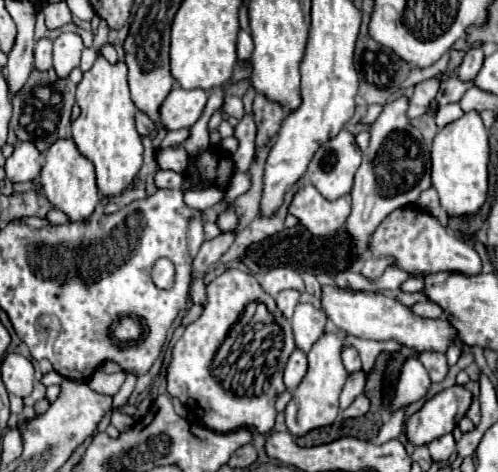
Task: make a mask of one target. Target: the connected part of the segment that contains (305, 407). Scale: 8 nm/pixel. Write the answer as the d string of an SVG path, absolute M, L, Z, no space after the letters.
M324 333L316 343L314 347L310 349L310 353L306 355L308 357L308 373L306 377L302 379L302 383L296 387L294 395L292 395L292 401L288 403L286 407L286 427L288 431L294 435L294 437L300 437L312 429L318 429L318 427L324 427L324 425L332 425L336 415L338 415L338 397L340 397L340 391L346 383L346 369L342 365L342 357L340 353L346 349L346 347L354 347L358 353L360 353L360 359L362 359L362 367L374 367L374 361L376 357L386 351L386 353L394 353L394 351L400 351L402 345L398 345L396 341L368 341L368 339L358 339L358 337L352 337L352 335L346 335L346 333Z

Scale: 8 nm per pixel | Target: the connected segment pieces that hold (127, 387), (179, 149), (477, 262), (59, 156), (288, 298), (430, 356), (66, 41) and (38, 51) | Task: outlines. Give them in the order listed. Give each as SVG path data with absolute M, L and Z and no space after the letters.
M128 375L128 377L126 377L126 381L124 381L124 385L120 387L120 391L112 397L112 411L114 411L114 409L118 409L120 405L128 403L128 399L130 399L130 393L132 393L134 385L136 385L136 377L134 377L134 375Z
M172 145L166 149L156 149L156 163L160 169L172 169L176 173L182 173L188 167L190 155L182 145Z
M404 207L390 213L384 223L380 223L374 231L370 251L378 257L392 255L396 259L396 265L410 273L448 271L462 275L478 275L482 271L482 259L474 251L474 247L454 237L446 227L442 227L436 217L422 211L420 207Z
M60 139L46 151L44 167L40 173L40 185L46 199L52 203L52 207L66 213L70 221L86 221L94 213L96 205L100 203L94 165L80 155L72 139Z
M292 289L282 291L282 293L276 297L276 305L278 305L278 309L282 311L282 315L286 315L286 319L292 317L294 307L298 305L298 297L300 297L300 293L298 293L298 291L292 291Z
M422 353L418 359L426 367L432 383L440 383L446 377L448 363L446 363L446 357L442 353Z
M62 33L54 41L54 71L60 79L66 79L74 67L80 65L82 39L76 33Z
M40 39L34 47L34 69L48 71L52 69L52 41Z

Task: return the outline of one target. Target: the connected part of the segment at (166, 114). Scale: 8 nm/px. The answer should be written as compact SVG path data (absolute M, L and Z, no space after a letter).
M172 87L168 97L160 107L160 123L166 131L176 131L184 127L192 127L206 105L208 95L204 91L186 91L182 87Z

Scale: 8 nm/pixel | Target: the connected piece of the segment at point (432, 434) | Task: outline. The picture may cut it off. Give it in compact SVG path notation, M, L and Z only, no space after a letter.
M462 385L440 391L424 403L424 407L406 421L406 435L414 445L426 445L452 429L466 415L472 393Z

